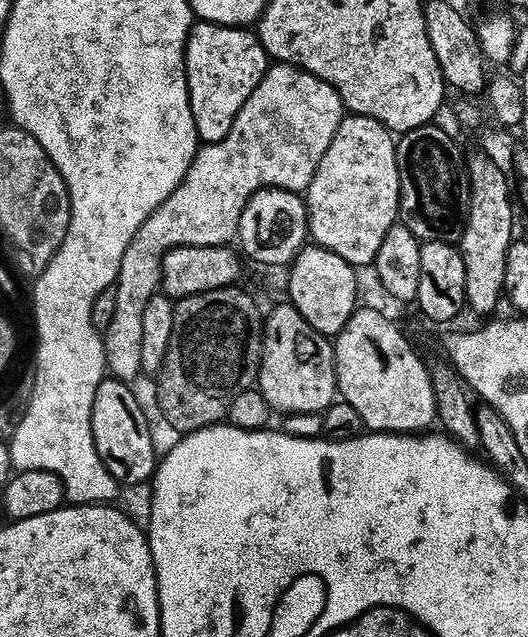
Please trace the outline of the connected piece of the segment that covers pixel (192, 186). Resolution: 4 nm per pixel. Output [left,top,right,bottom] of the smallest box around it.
[103,63,345,383]

